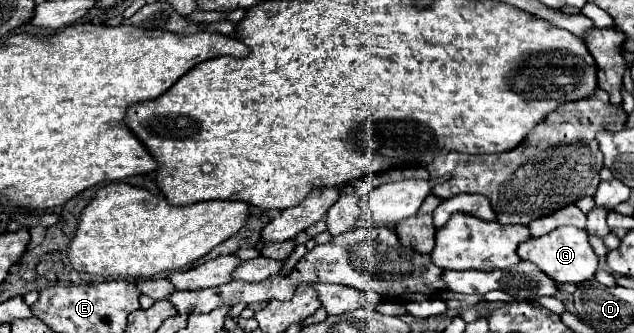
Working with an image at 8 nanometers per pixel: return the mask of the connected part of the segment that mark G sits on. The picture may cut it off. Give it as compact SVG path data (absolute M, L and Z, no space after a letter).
M558 227L548 235L542 235L538 239L528 239L526 243L520 243L518 255L522 261L530 261L538 265L548 277L554 277L558 283L582 283L594 277L598 269L598 257L592 251L592 245L588 241L588 233L578 227Z

